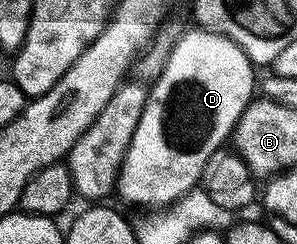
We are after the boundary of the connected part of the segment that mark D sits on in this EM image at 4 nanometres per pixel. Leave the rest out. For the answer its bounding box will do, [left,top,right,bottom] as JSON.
[114,29,254,207]

